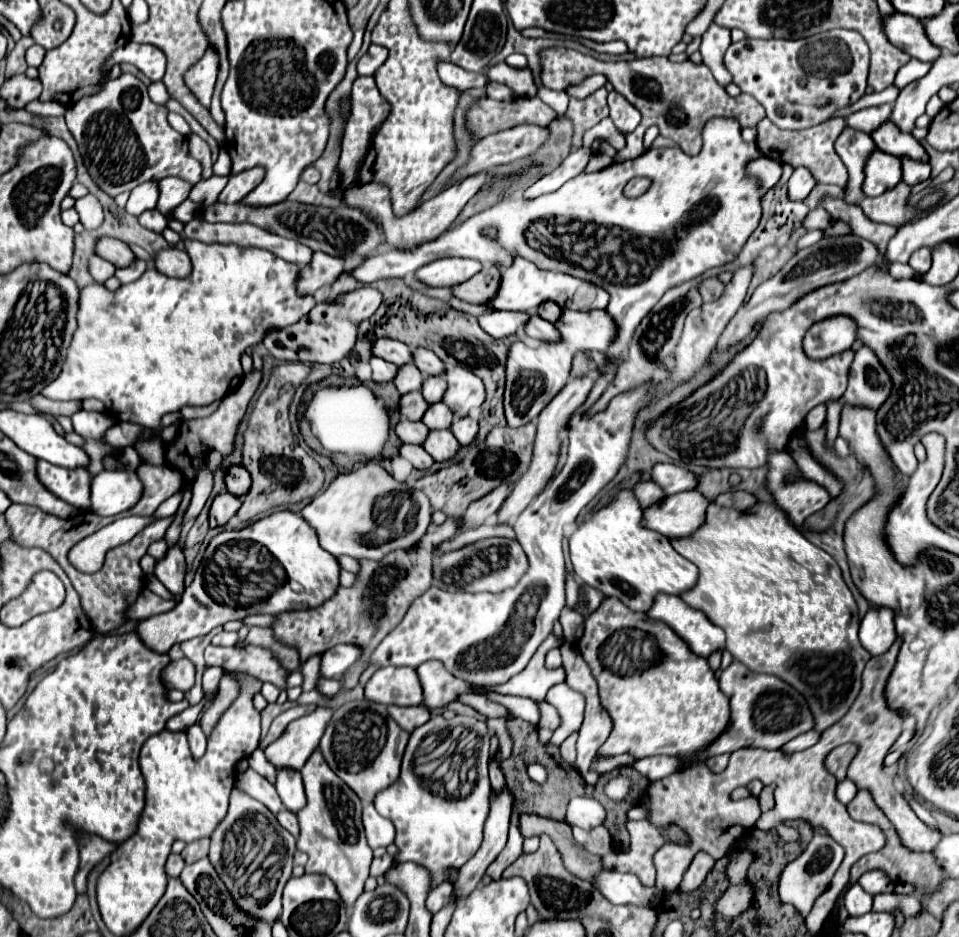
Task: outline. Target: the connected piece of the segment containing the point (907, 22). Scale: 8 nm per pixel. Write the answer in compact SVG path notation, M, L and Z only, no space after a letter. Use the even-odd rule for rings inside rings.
M893 12L889 16L881 16L881 26L887 36L887 40L907 52L913 58L919 58L923 62L933 62L939 58L941 50L933 48L929 40L925 40L925 30L921 28L921 20L915 16L905 16L899 12Z

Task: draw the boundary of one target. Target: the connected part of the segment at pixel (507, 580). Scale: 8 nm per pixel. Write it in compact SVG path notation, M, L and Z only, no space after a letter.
M487 538L475 544L445 552L433 566L433 586L447 592L491 592L499 594L505 588L513 588L525 574L527 560L519 542L507 538Z

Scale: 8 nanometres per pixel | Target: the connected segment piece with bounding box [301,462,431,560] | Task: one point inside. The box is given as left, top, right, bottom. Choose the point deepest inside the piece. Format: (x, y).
(341, 514)

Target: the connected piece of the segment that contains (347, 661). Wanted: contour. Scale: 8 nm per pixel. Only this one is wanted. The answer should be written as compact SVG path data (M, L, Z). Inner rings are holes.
M349 644L329 648L329 652L321 656L321 676L339 680L355 660L357 660L357 648L349 648Z

